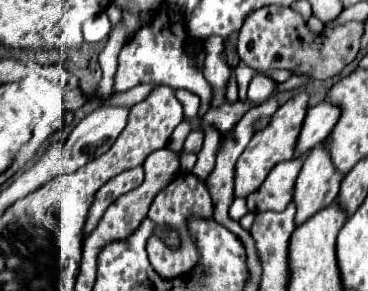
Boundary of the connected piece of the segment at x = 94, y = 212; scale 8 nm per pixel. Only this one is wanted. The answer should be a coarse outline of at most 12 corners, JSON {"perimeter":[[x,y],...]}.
{"perimeter":[[141,167],[109,179],[93,197],[85,229],[99,221],[117,197],[143,183]]}

